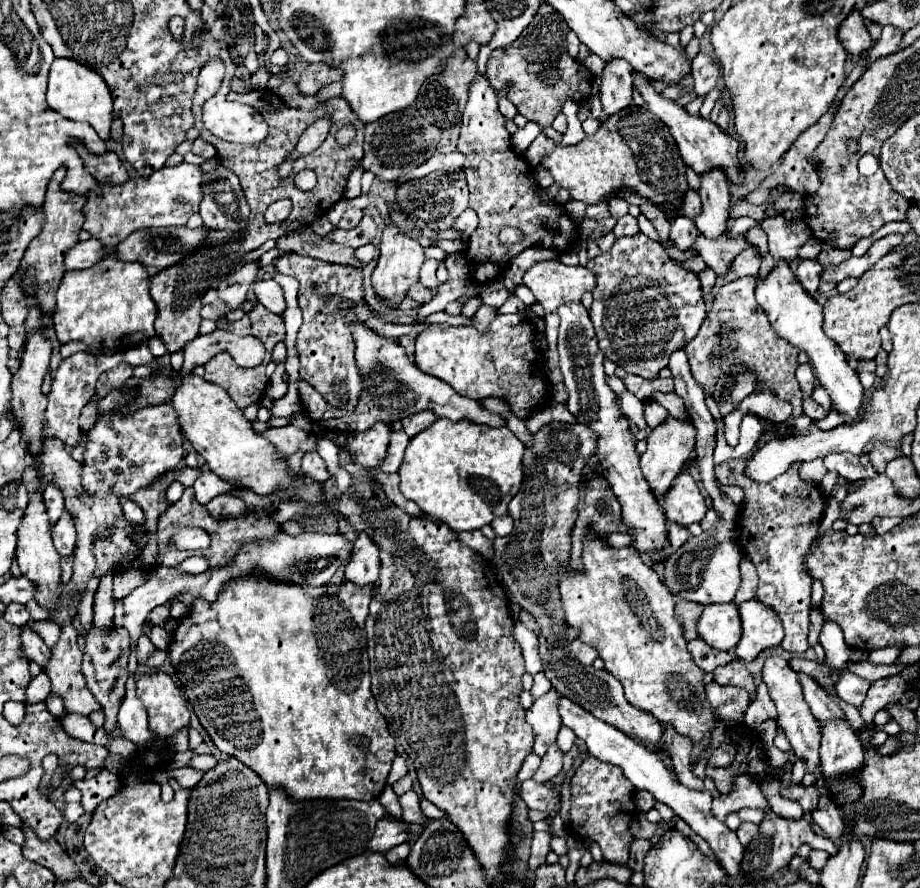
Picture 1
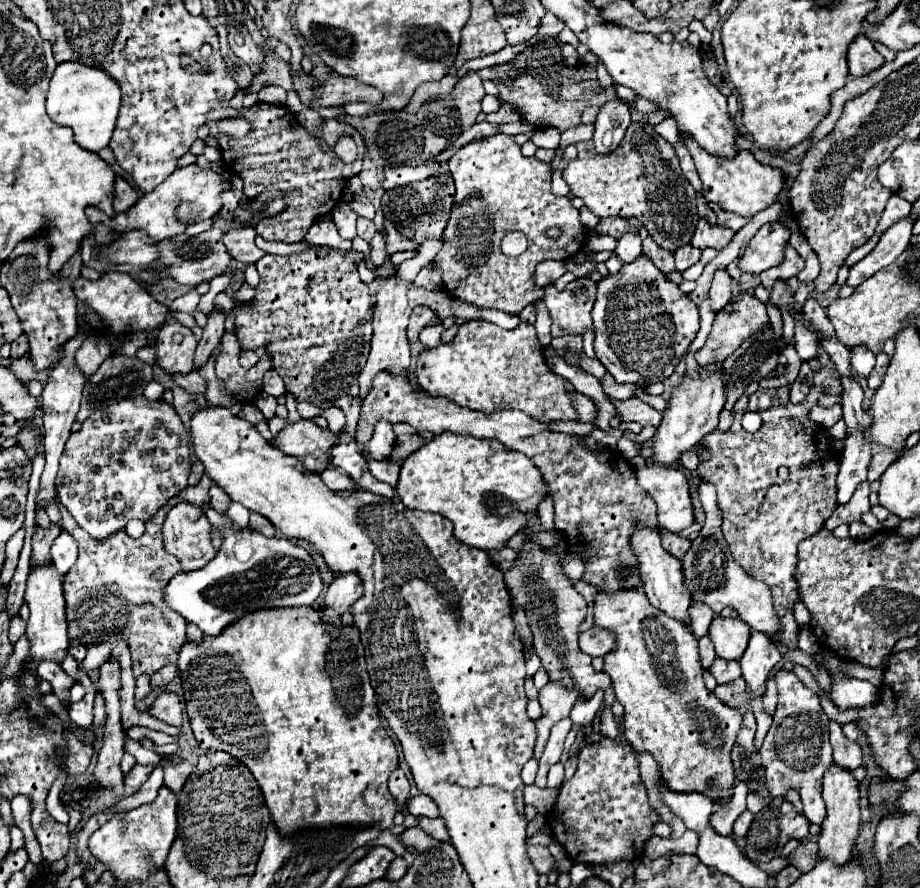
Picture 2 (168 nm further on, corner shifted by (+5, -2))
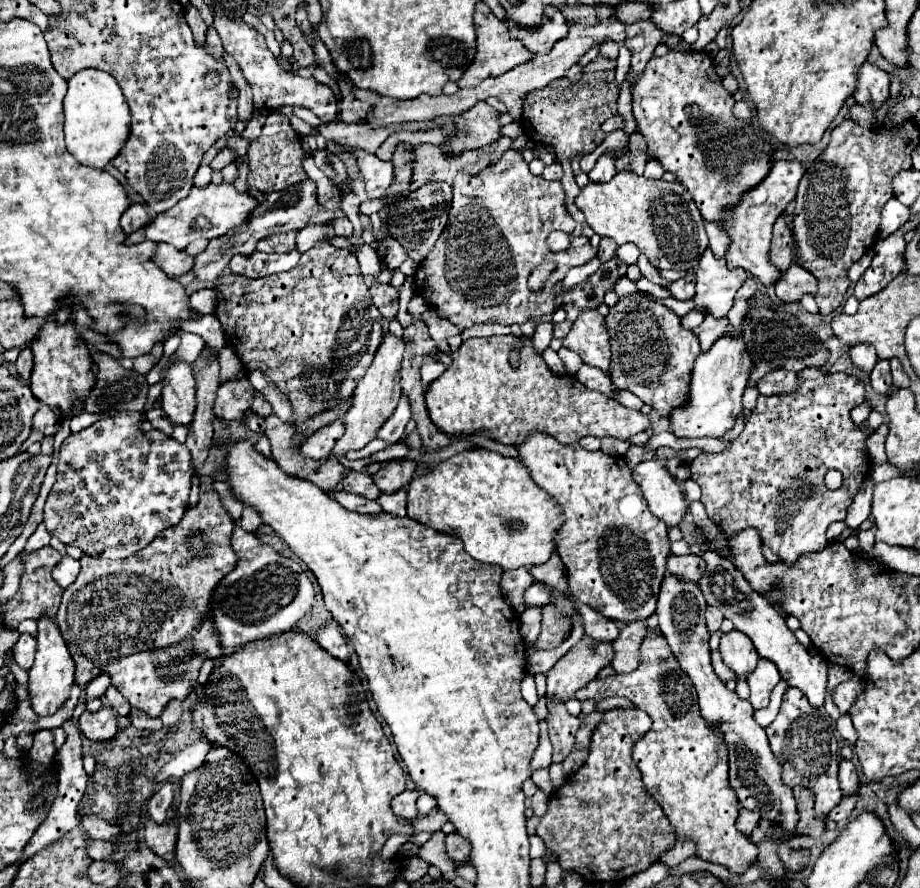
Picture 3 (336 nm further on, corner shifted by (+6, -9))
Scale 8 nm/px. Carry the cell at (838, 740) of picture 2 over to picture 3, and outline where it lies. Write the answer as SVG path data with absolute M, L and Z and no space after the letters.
M841 760L839 764L839 782L841 782L841 790L845 796L853 796L857 794L859 788L859 778L855 772L855 766L851 760Z

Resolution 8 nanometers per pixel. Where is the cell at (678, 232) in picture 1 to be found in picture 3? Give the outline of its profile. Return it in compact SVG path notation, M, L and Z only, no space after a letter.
M689 274L689 276L685 276L685 278L681 278L681 280L673 282L673 284L669 284L667 290L677 300L691 300L695 296L695 282L693 282L693 278L695 276Z

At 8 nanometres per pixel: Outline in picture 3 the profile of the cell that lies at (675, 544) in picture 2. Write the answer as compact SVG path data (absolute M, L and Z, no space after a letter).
M689 554L689 556L669 556L667 560L667 572L679 576L685 582L699 582L701 574L705 572L705 560L701 556Z

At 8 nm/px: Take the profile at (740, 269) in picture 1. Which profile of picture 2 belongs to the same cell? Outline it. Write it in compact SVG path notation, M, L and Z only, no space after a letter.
M782 221L766 223L750 239L744 253L738 257L738 269L744 273L760 275L762 271L782 263L784 247L790 239L790 227Z

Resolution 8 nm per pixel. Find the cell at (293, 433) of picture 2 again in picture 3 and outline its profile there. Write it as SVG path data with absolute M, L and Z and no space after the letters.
M335 420L333 424L321 428L313 436L309 436L301 446L301 454L305 458L313 458L313 460L327 460L331 456L335 442L341 438L343 432L345 432L343 422Z

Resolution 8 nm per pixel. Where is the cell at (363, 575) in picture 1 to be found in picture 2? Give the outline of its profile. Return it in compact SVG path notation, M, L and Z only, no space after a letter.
M350 571L346 575L336 575L326 591L326 599L322 605L322 619L330 623L340 623L340 617L352 607L354 601L360 599L362 593L364 587L358 573Z

